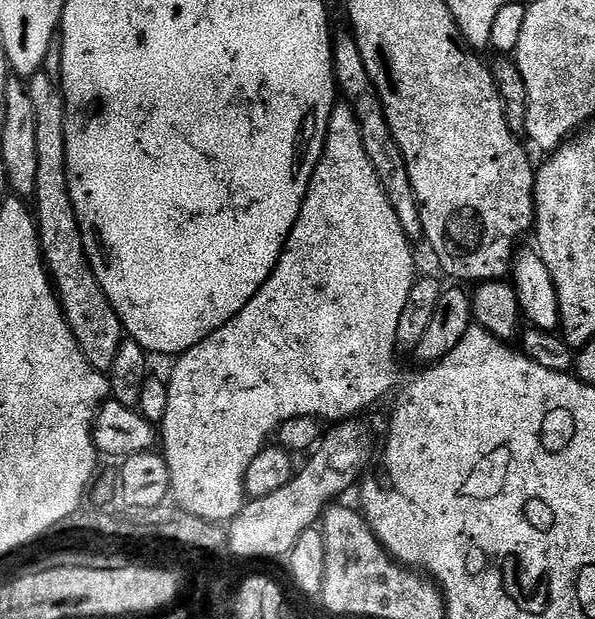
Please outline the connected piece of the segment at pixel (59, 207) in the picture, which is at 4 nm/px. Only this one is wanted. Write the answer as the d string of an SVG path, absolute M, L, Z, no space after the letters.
M42 70L35 73L26 81L27 97L35 105L35 129L37 130L37 180L33 201L35 200L33 215L37 221L39 230L39 247L43 249L43 258L47 266L48 273L53 281L53 287L57 293L57 299L64 316L69 318L71 333L85 358L90 361L96 359L95 352L91 349L89 341L83 337L83 332L123 332L123 323L117 318L117 314L103 297L103 292L99 288L97 278L91 272L91 267L87 261L87 255L81 242L81 234L77 226L75 211L71 205L71 199L67 193L67 167L65 166L65 130L63 129L64 115L61 103L61 92L56 81L50 80Z

